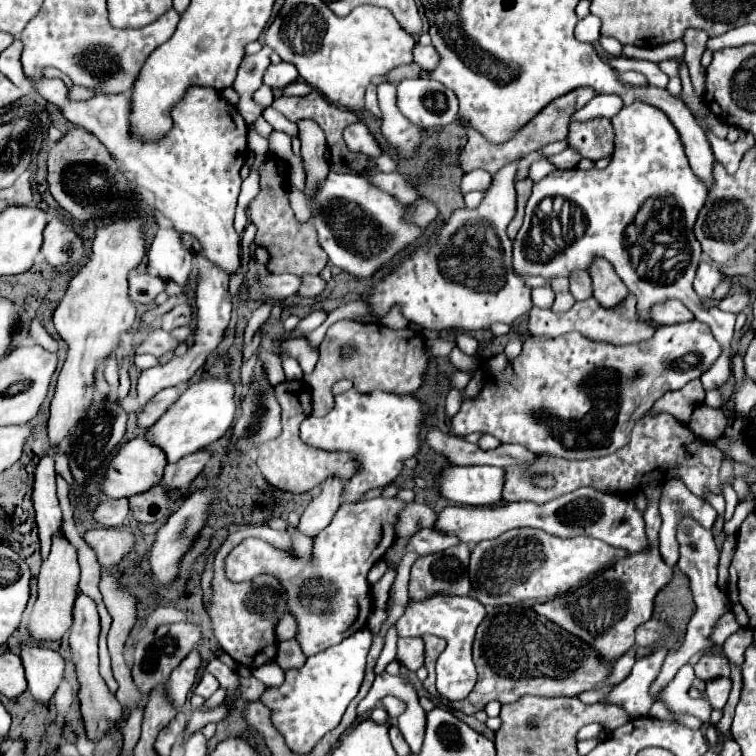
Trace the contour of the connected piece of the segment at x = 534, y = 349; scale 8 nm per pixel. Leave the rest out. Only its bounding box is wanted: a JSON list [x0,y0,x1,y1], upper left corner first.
[451,321,721,459]

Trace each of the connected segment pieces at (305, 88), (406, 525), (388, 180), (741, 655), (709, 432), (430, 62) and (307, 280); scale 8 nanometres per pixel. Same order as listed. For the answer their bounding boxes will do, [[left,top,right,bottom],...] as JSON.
[[283,81,311,97],[397,503,435,537],[367,173,417,205],[723,629,753,669],[687,405,727,441],[413,45,439,71],[297,273,327,299]]

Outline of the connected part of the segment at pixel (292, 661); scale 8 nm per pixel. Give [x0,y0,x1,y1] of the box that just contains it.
[275,639,305,669]

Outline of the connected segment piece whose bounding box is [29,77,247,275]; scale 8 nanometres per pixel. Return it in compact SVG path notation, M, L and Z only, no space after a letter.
M29 79L35 91L63 113L67 121L91 131L135 177L139 189L155 195L155 207L175 229L199 239L201 255L235 275L241 267L239 235L233 229L237 197L241 189L239 169L247 157L247 123L235 105L229 105L213 87L191 85L171 109L173 127L167 135L147 141L131 131L131 93L103 93L87 101L71 101L61 79Z

